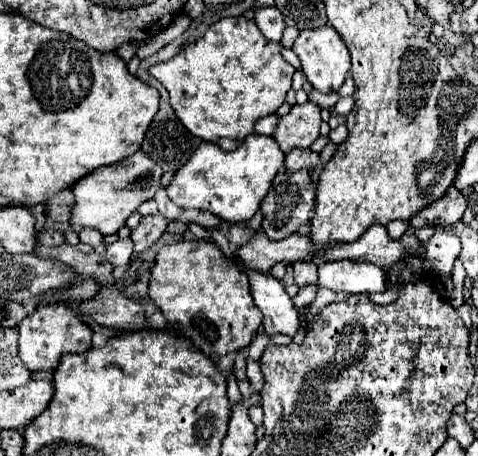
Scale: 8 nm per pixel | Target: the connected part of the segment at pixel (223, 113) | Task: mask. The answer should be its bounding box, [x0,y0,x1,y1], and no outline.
[149,16,295,150]

